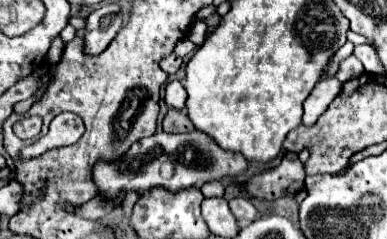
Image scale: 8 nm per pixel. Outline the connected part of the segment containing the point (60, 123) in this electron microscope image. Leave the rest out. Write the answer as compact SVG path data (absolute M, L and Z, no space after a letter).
M72 112L58 114L50 122L50 132L46 136L42 136L38 142L34 142L22 150L22 160L36 158L38 154L44 154L46 150L52 150L52 148L74 144L82 134L84 134L84 122L80 116L76 116Z

